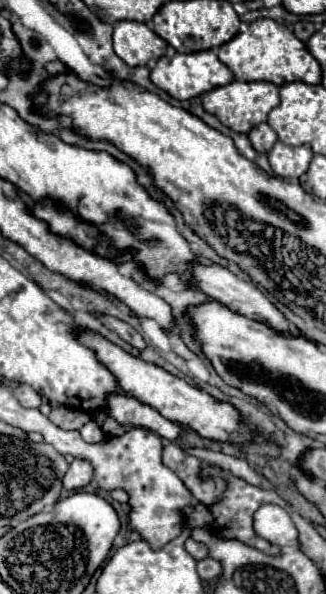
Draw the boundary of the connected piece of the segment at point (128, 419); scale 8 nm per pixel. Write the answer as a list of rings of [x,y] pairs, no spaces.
[[[109,394],[107,408],[109,408],[109,414],[123,426],[147,428],[167,440],[177,440],[181,436],[179,424],[163,418],[157,410],[141,404],[129,394]]]

